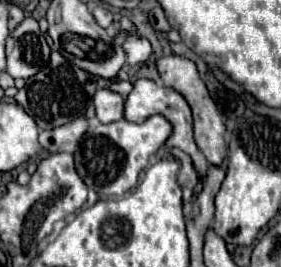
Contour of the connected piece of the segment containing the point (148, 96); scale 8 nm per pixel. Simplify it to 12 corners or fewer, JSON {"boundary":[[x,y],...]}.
{"boundary":[[138,79],[124,117],[164,115],[174,147],[192,157],[204,179],[208,161],[194,143],[192,113],[178,91]]}

